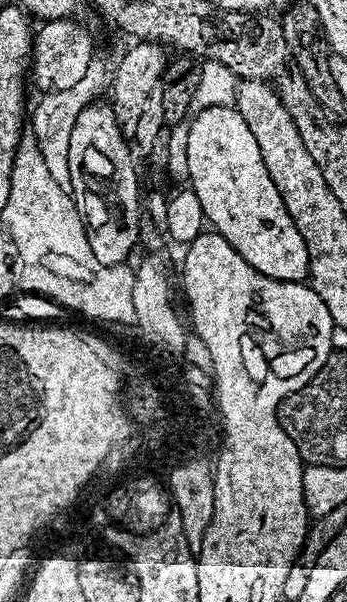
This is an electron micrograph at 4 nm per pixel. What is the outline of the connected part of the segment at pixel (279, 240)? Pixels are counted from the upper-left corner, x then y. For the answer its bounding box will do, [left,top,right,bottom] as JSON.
[186,106,309,282]

